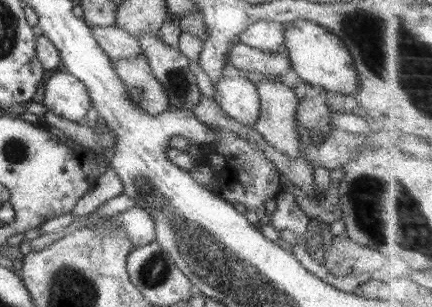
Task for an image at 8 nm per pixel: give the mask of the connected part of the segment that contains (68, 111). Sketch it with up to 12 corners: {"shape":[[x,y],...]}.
{"shape":[[67,72],[45,82],[42,104],[81,124],[90,98]]}

